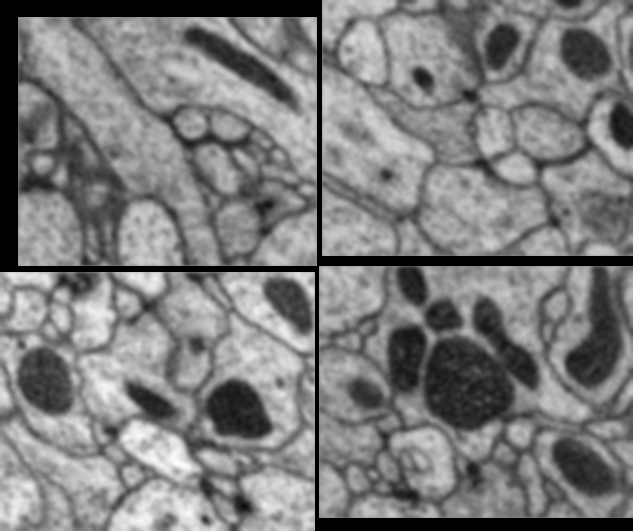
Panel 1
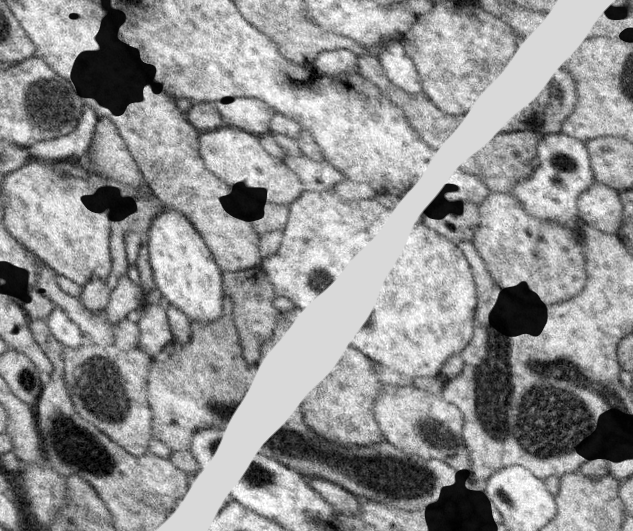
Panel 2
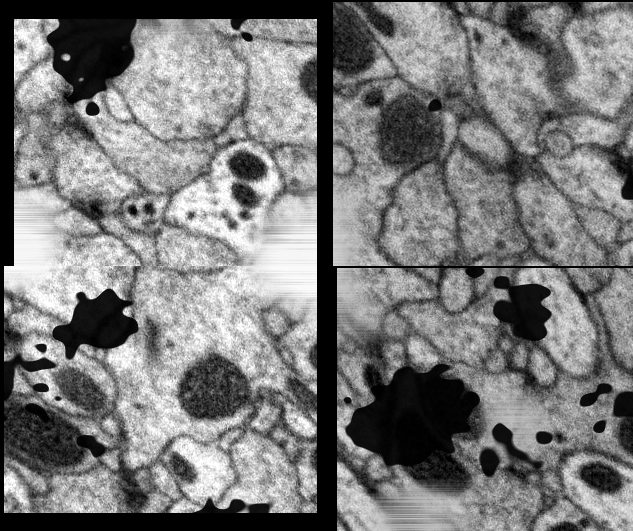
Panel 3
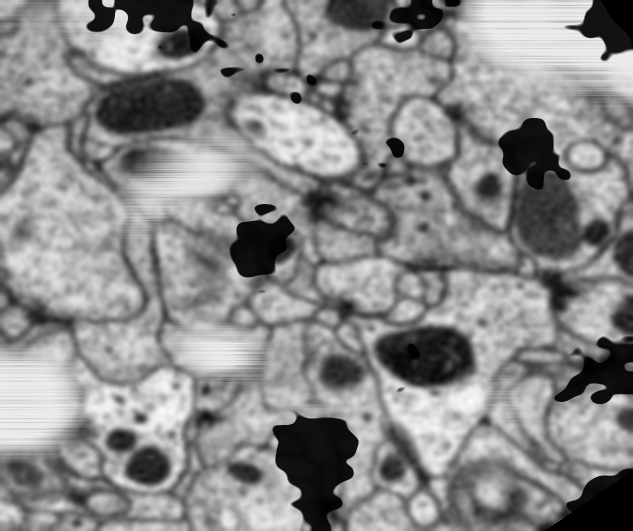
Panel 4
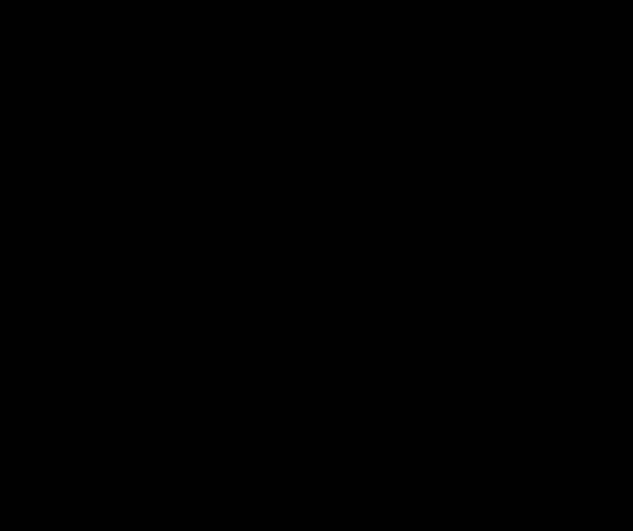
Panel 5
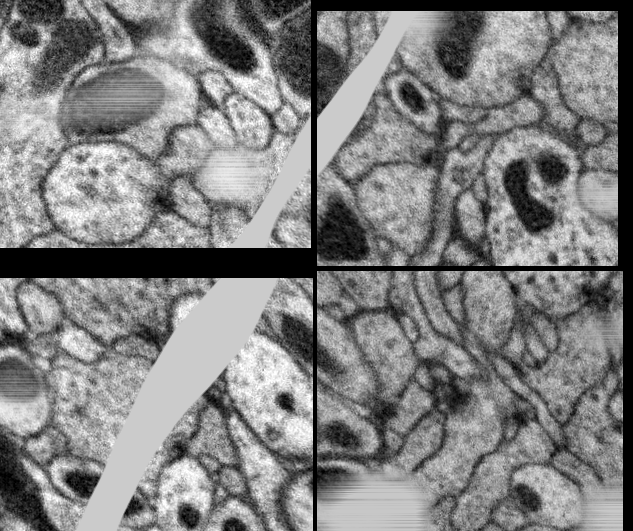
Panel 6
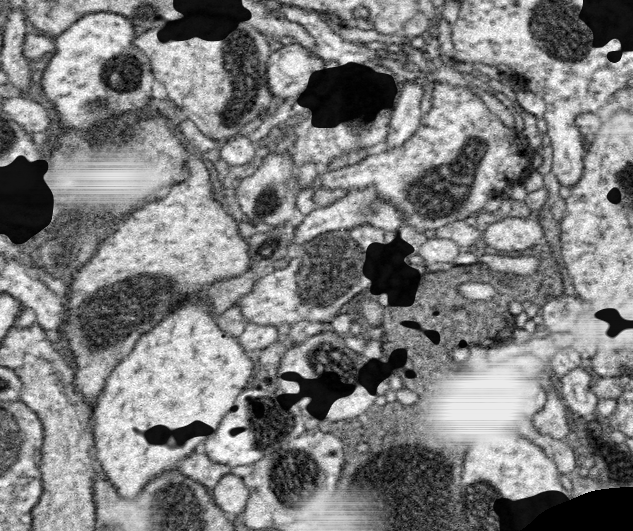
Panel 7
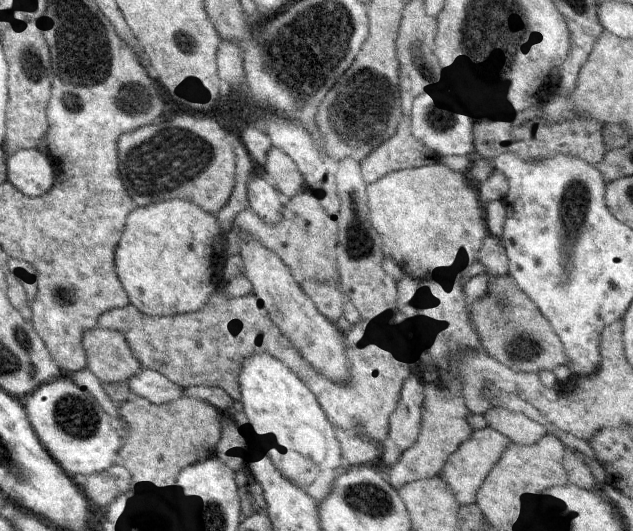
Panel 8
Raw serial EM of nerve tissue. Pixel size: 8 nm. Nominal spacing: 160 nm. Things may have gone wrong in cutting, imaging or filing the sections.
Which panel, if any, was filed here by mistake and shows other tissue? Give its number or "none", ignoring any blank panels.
7

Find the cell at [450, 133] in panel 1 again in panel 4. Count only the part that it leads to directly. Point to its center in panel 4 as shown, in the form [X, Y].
[246, 420]

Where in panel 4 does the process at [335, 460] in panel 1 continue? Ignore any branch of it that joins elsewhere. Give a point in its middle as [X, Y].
[187, 104]

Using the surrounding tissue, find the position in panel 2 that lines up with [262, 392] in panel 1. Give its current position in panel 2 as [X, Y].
[352, 416]

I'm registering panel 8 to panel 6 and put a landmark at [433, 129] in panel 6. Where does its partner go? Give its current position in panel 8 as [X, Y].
[448, 137]

